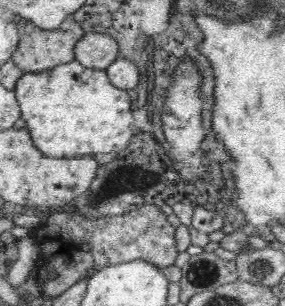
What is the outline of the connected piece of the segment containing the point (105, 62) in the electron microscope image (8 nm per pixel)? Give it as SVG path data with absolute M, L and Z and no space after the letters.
M92 31L82 36L73 47L75 59L81 65L93 69L107 69L119 53L117 41L110 35Z

